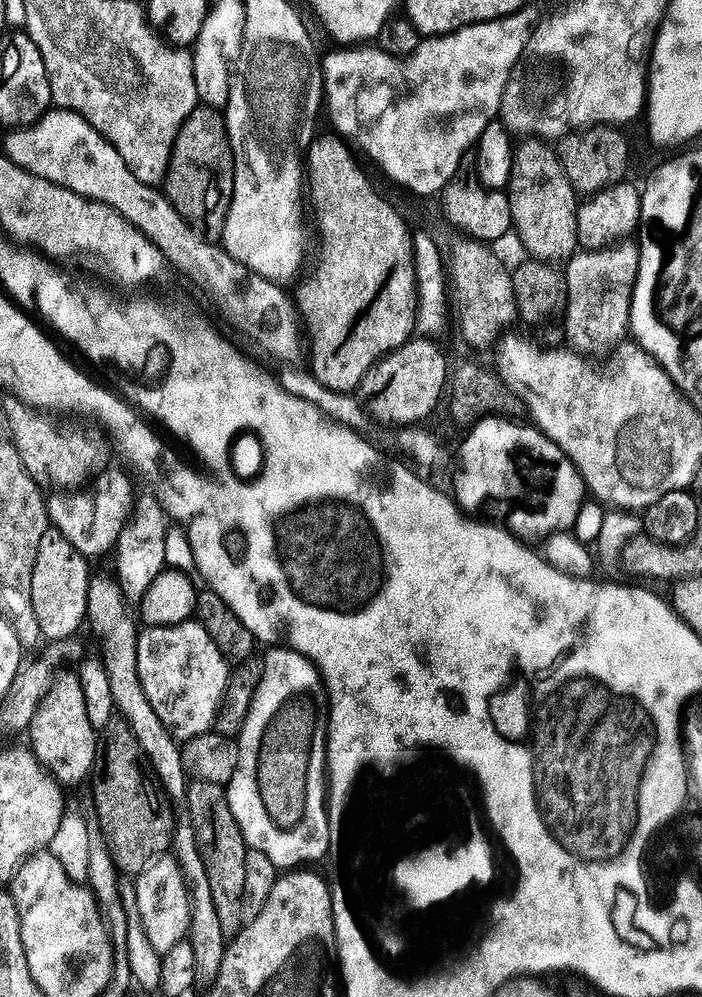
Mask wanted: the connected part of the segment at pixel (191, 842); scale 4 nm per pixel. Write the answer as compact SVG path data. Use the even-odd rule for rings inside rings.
M186 808L177 811L176 831L173 833L172 852L176 863L184 876L186 887L191 899L191 927L188 931L190 941L196 949L199 979L213 981L219 972L228 941L224 937L221 922L214 906L213 891L210 890L210 880L206 875L206 866L202 862L201 852L198 850L197 838L194 836L192 817Z

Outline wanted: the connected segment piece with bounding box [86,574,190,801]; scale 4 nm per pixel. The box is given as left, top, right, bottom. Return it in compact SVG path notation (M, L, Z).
M93 575L88 582L88 615L87 623L92 624L92 632L100 639L99 655L102 657L106 674L109 675L110 689L113 695L115 711L134 730L140 743L140 751L144 753L155 779L174 799L183 801L188 794L189 777L183 768L181 745L168 732L158 714L154 712L150 698L143 690L143 682L139 674L139 640L141 629L136 629L136 620L132 617L129 601L125 599L123 590L115 575Z

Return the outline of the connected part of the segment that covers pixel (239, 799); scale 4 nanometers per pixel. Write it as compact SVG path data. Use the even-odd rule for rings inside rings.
M238 742L239 762L231 782L226 786L227 800L230 802L231 813L242 830L243 838L251 851L264 854L267 860L279 870L294 870L299 866L312 864L324 855L328 856L331 844L330 820L327 815L326 798L323 793L309 793L305 815L309 819L309 834L298 828L283 832L274 822L273 813L265 806L264 796L260 790L260 760L263 742Z

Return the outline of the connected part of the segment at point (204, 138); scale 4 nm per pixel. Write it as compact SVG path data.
M205 104L197 105L191 115L181 124L177 131L168 168L168 176L163 193L175 210L192 226L202 223L208 210L208 194L212 184L211 178L227 151L224 118L221 111Z

